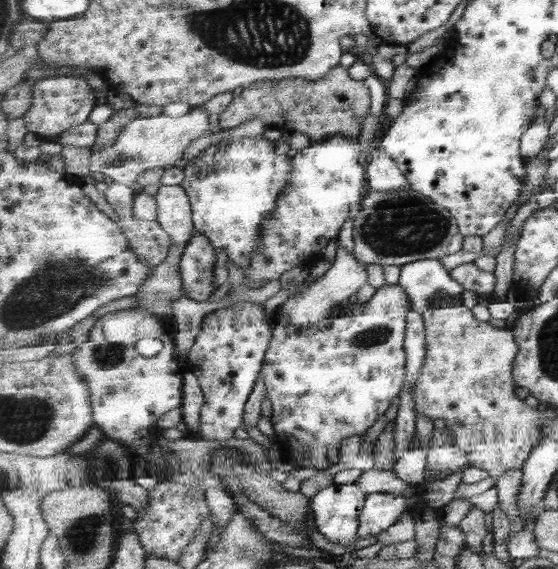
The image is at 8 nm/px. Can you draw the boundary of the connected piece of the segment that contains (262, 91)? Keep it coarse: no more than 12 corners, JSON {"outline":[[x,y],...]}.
{"outline":[[338,65],[320,80],[252,83],[222,130],[261,120],[312,143],[357,139],[370,92]]}

